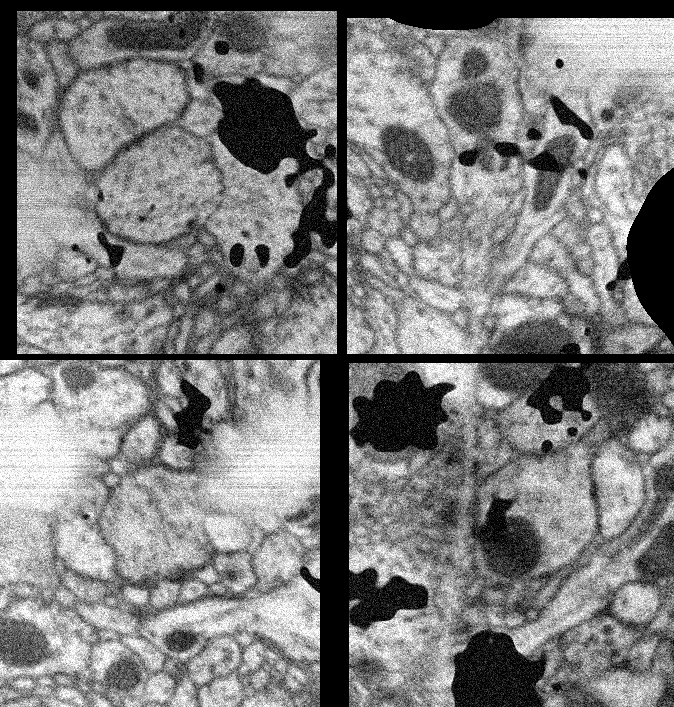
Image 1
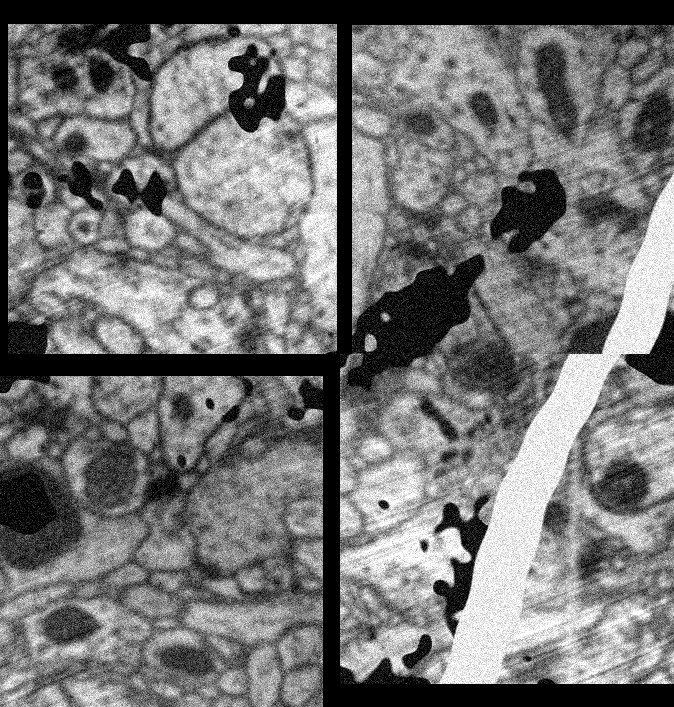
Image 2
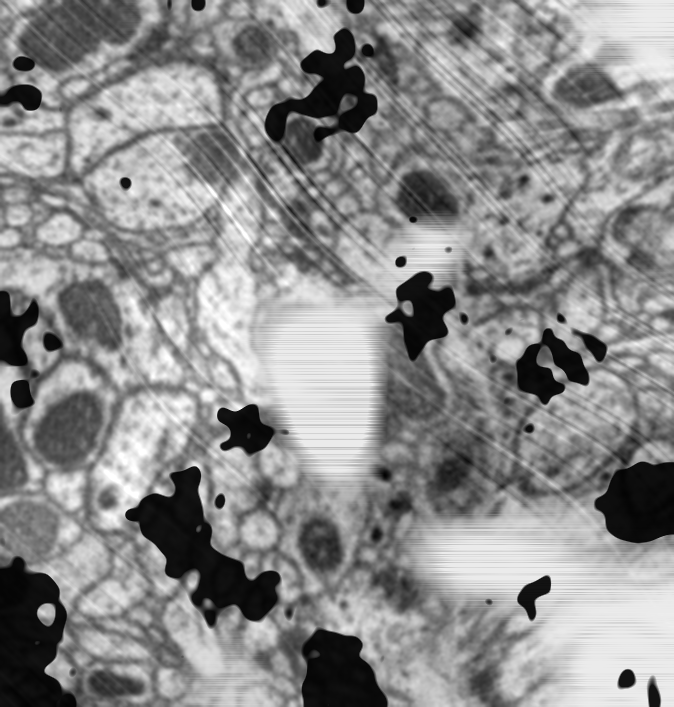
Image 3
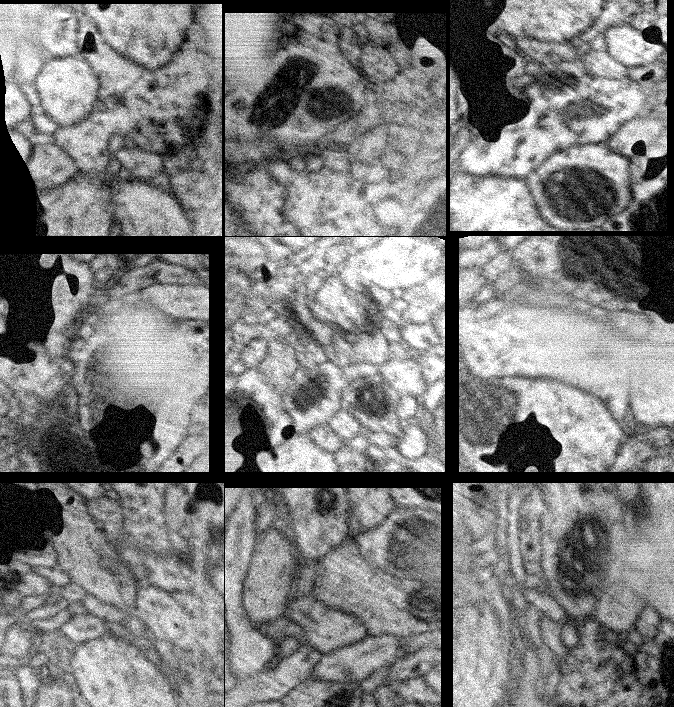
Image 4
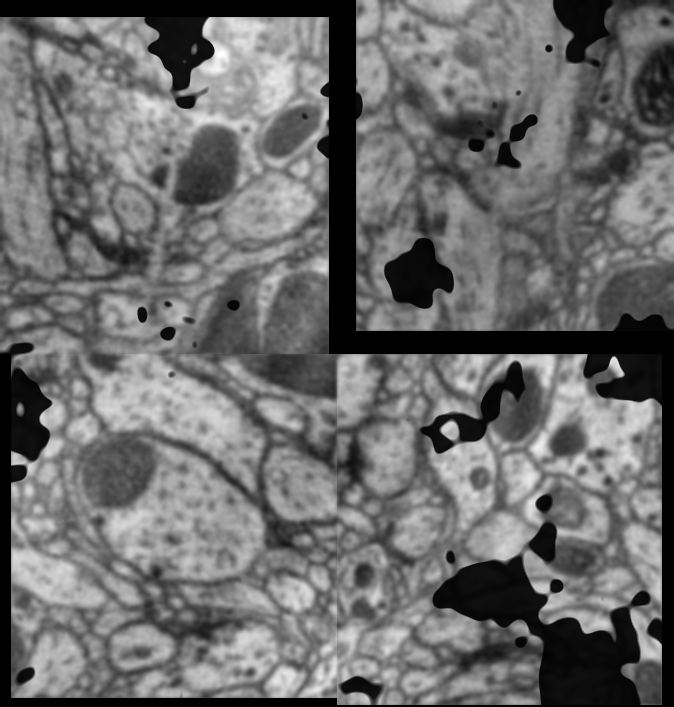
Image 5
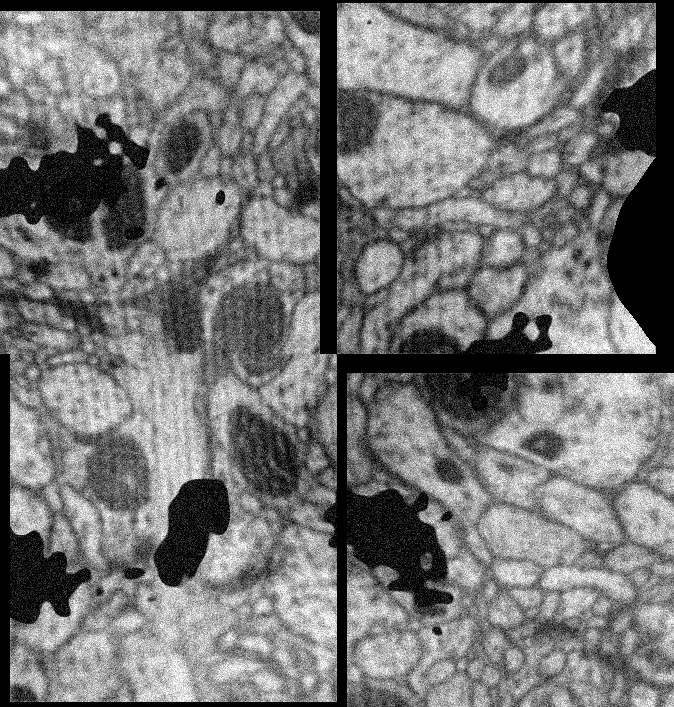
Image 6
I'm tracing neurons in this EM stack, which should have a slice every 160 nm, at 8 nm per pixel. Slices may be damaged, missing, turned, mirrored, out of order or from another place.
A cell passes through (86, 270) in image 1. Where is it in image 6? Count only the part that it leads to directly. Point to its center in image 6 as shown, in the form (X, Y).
(514, 191)

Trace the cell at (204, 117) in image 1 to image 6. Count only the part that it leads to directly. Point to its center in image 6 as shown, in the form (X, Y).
(256, 77)

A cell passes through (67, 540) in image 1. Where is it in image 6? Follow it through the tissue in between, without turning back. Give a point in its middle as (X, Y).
(510, 573)

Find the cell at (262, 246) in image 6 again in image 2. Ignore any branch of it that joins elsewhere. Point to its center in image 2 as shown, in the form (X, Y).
(236, 256)

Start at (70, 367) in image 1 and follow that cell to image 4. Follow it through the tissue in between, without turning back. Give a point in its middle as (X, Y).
(493, 214)

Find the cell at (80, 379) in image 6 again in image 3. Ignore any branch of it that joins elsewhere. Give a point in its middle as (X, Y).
(583, 422)

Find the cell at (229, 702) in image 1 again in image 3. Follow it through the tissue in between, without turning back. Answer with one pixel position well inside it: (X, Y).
(260, 704)

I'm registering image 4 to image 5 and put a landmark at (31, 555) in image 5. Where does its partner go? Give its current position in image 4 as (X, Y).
(153, 284)

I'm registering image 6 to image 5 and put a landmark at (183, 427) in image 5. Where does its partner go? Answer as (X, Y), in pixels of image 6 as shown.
(409, 79)

